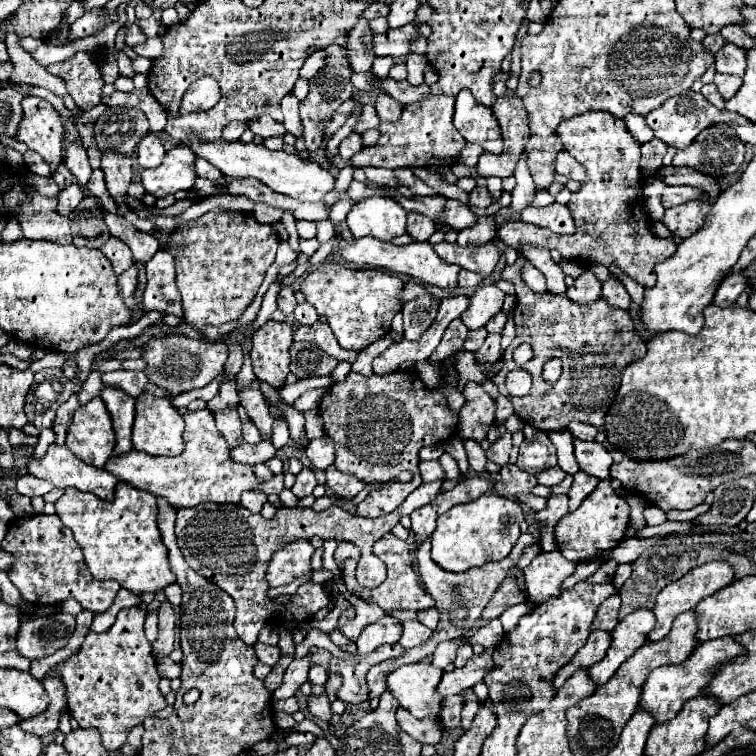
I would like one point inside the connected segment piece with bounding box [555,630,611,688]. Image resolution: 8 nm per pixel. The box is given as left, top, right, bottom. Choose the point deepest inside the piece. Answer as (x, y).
(599, 641)

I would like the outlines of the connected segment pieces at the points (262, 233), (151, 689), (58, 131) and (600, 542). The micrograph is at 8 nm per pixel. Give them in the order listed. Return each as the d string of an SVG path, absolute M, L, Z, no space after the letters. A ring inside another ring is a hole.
M211 210L197 220L175 220L175 218L157 218L153 220L155 228L163 234L159 244L161 248L169 250L175 256L175 270L177 270L177 288L181 292L181 302L185 316L183 320L193 328L205 326L221 326L227 322L235 322L243 316L243 312L255 300L259 286L267 268L275 260L279 238L271 232L267 224L257 222L249 214L227 214L221 210Z
M125 608L117 614L115 624L101 632L89 632L75 654L77 668L59 668L59 676L67 688L67 706L71 716L81 728L99 728L103 746L109 752L119 750L133 726L141 724L147 716L155 716L167 706L165 696L159 692L157 660L151 642L145 638L143 622L147 610Z
M25 96L21 106L25 116L19 124L17 140L25 142L29 150L39 152L54 173L63 162L63 120L59 112L43 98Z
M609 478L601 480L595 492L591 492L591 496L587 496L587 500L583 500L583 504L575 512L569 512L557 522L555 540L559 552L571 562L587 562L603 556L605 552L617 548L625 540L629 526L629 512L631 512L629 504L623 498L615 496Z

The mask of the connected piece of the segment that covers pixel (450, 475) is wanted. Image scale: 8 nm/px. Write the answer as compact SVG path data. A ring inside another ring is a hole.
M444 452L442 456L439 458L439 463L441 464L445 472L445 479L447 480L459 479L460 470L458 468L457 462L451 455L449 455L447 452ZM455 474L459 474L459 476L455 476Z

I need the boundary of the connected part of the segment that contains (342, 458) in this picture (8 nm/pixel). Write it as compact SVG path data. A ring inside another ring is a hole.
M402 371L385 374L385 376L373 374L369 378L365 378L357 372L349 372L343 382L333 384L323 394L321 404L319 404L319 414L323 416L325 434L335 440L335 448L337 448L335 466L341 472L351 472L365 482L375 482L375 480L389 482L389 486L385 486L381 490L373 490L371 496L367 496L357 506L357 516L365 516L365 518L377 518L377 516L385 516L385 514L393 512L417 486L421 486L419 468L417 468L419 448L449 440L453 434L457 433L458 424L457 414L447 408L447 402L441 392L427 392L419 376ZM403 470L411 472L413 480L407 484L395 484L393 482L395 476Z

